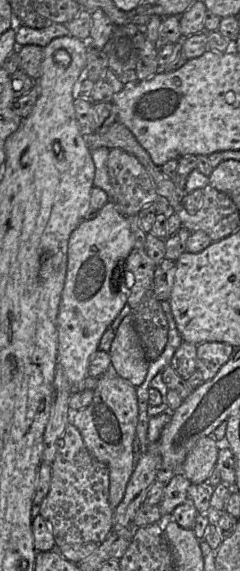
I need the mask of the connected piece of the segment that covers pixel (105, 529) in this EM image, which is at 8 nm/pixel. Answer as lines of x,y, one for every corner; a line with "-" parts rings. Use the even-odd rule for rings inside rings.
68,423
57,441
57,451
50,465
51,479
47,495
38,513
48,521
55,548
68,544
94,542
100,544
113,530
114,510
108,501
109,470
87,450
78,429

